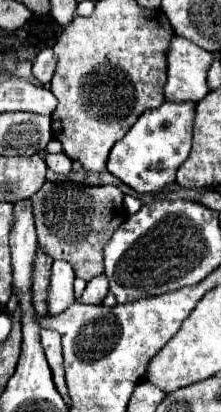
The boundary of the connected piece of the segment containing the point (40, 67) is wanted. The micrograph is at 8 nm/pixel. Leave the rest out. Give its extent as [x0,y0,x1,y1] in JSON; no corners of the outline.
[32,48,56,84]

